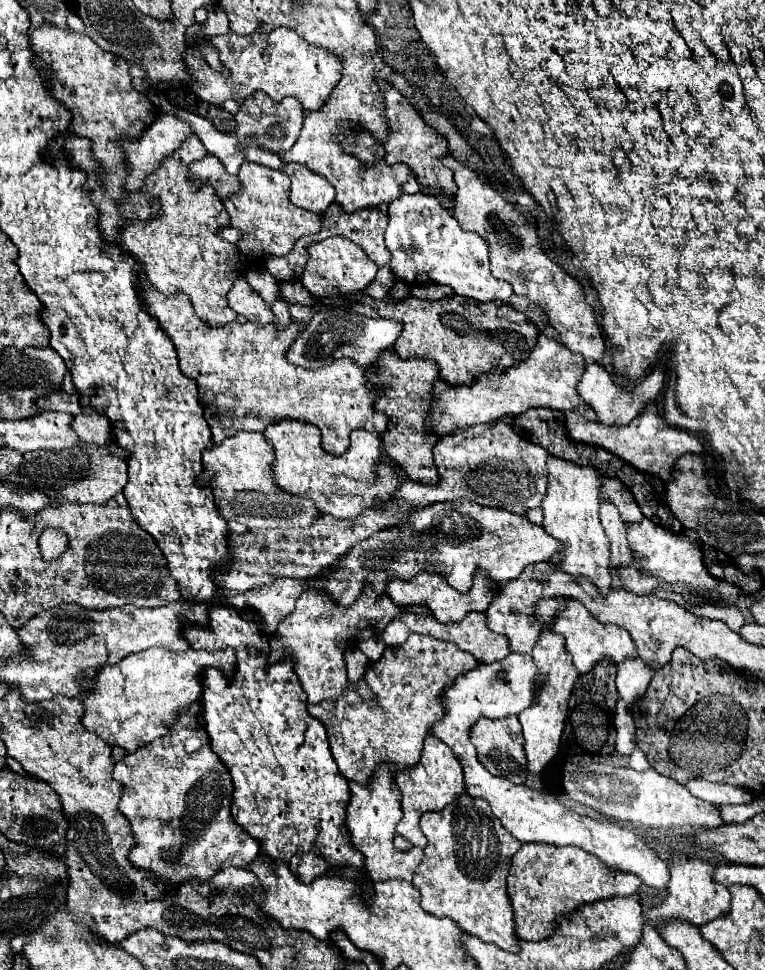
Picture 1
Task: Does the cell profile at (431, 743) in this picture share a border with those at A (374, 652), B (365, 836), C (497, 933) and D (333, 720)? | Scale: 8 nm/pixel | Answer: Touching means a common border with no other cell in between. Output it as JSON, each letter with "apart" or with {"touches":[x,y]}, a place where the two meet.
{"A":"apart","B":{"touches":[399,802]},"C":{"touches":[434,810]},"D":{"touches":[419,756]}}

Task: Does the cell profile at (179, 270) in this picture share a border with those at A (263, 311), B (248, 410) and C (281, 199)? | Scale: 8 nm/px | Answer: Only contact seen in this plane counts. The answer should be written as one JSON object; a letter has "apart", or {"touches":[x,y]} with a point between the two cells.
{"A":{"touches":[228,291]},"B":{"touches":[188,300]},"C":{"touches":[238,258]}}

